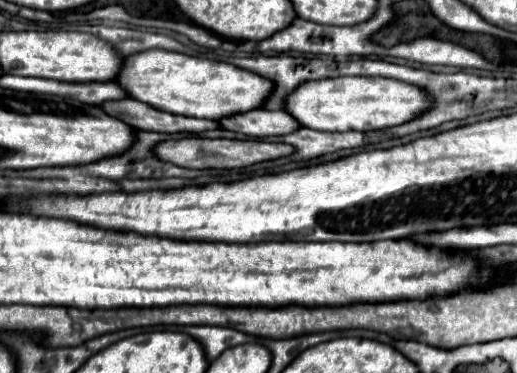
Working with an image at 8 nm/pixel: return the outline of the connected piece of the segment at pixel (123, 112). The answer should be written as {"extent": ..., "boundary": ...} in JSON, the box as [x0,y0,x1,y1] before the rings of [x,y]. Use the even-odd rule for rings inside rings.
{"extent":[101,99,221,135],"boundary":[[[121,99],[109,101],[101,105],[109,115],[129,123],[139,131],[157,131],[157,133],[193,133],[199,135],[203,131],[221,129],[219,121],[195,119],[185,115],[173,115],[167,111],[159,111],[151,105],[145,105],[137,99]]]}

